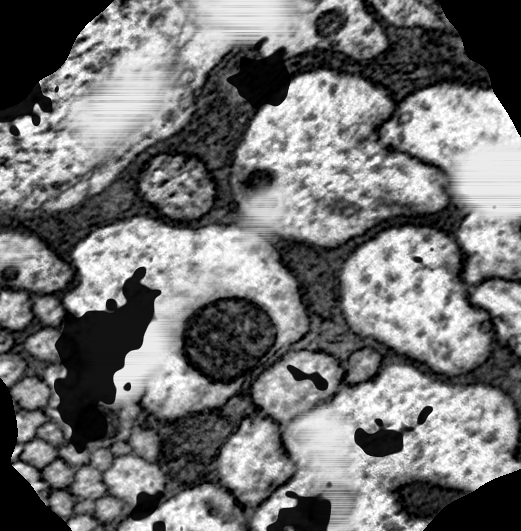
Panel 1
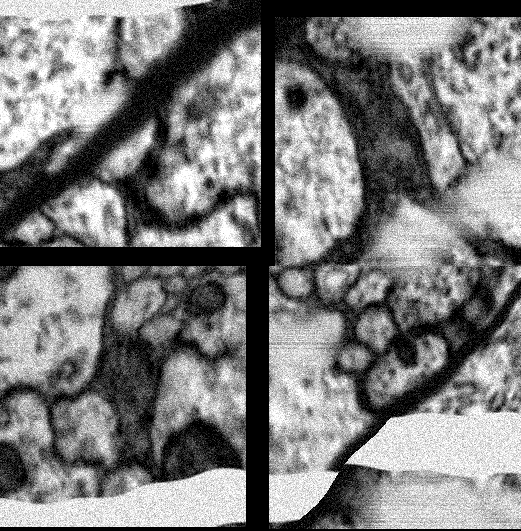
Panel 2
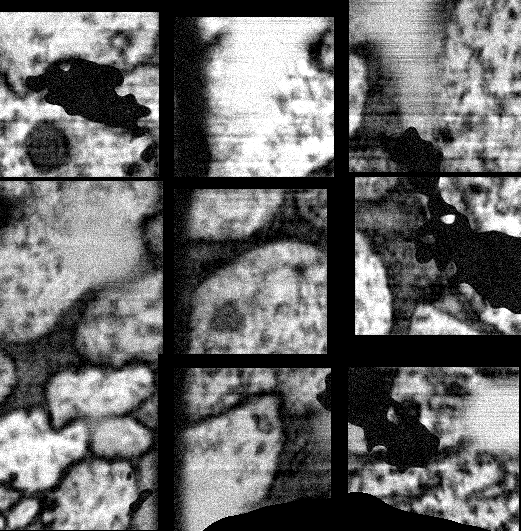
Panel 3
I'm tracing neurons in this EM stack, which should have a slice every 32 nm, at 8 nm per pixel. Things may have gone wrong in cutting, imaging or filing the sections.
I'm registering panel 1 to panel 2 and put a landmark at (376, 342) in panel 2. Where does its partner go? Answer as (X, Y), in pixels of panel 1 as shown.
(21, 301)

